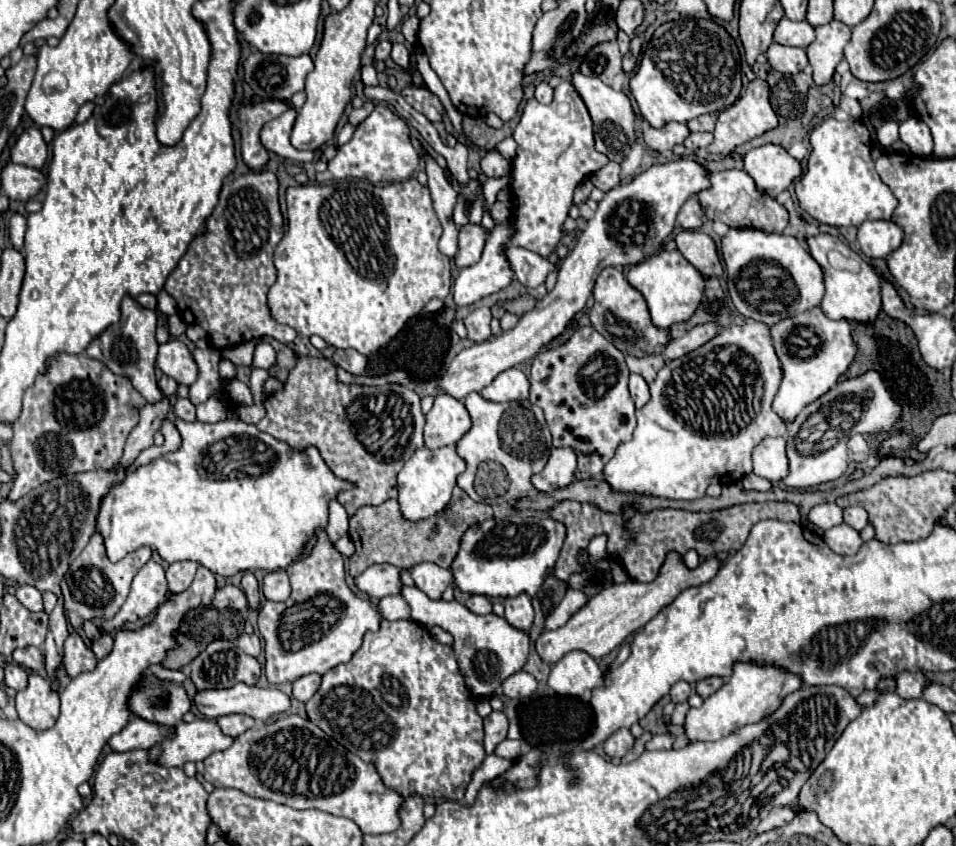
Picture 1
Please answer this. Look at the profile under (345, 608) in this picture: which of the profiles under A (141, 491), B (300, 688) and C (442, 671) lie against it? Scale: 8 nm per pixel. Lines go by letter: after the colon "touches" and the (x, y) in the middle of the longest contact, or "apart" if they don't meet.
A: touches (292, 561)
B: touches (307, 674)
C: touches (356, 649)

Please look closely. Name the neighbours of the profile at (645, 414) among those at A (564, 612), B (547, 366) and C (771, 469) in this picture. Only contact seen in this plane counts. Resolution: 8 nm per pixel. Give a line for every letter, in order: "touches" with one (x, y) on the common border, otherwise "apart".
A: apart
B: touches (622, 442)
C: touches (758, 444)

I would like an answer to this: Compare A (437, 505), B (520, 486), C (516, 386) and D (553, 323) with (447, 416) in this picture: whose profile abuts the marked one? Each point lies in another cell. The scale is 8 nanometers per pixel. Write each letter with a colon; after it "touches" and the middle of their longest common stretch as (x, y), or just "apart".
A: touches (439, 446)
B: touches (470, 425)
C: apart
D: touches (452, 395)

